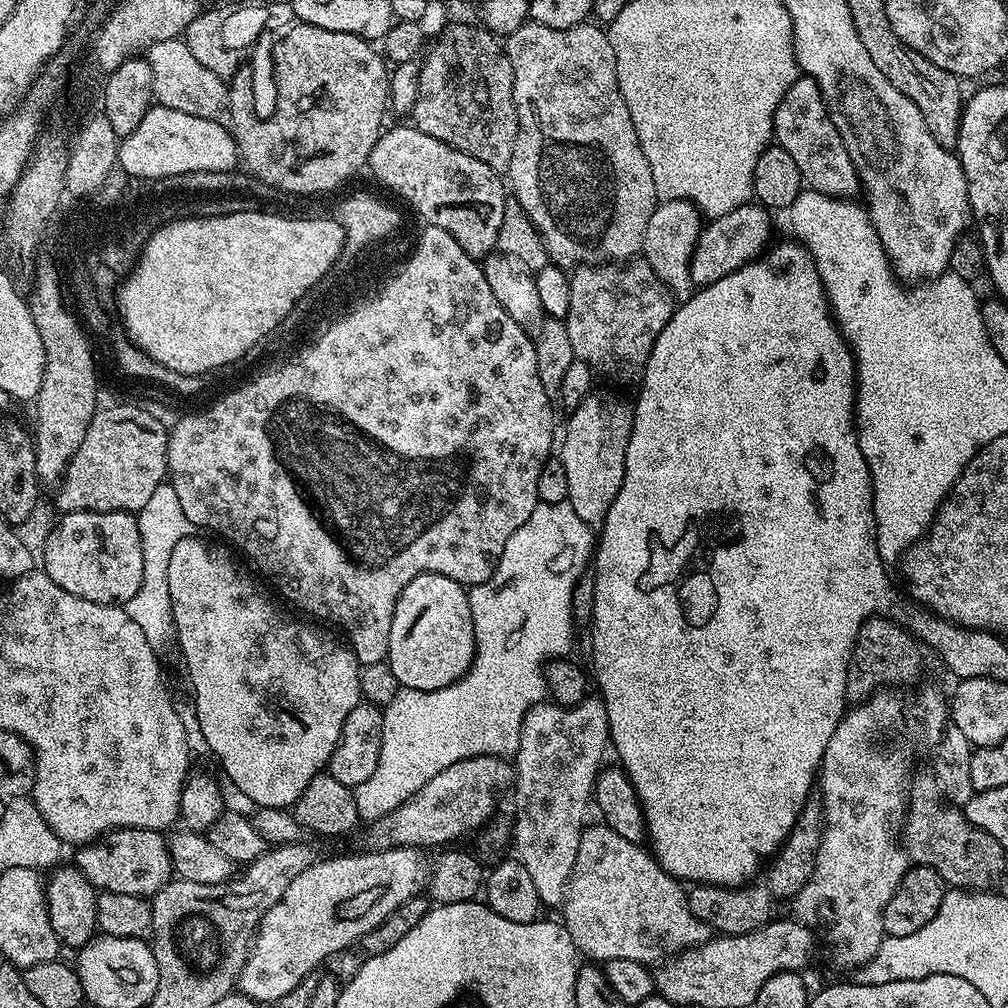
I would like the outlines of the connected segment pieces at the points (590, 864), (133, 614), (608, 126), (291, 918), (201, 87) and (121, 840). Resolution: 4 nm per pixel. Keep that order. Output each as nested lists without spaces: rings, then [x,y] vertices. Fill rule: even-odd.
[[[603,822],[591,824],[581,831],[578,858],[574,858],[574,870],[570,874],[568,893],[562,905],[562,923],[577,953],[584,955],[585,952],[592,962],[634,958],[652,966],[655,960],[663,962],[690,948],[697,948],[699,944],[705,944],[710,939],[710,929],[690,912],[685,885],[662,870],[651,851],[634,842],[626,842],[622,834],[614,834],[614,830],[610,830]]]
[[[170,482],[162,483],[136,516],[138,534],[142,538],[142,586],[138,586],[138,594],[122,605],[124,612],[146,634],[146,642],[150,642],[157,654],[163,653],[168,643],[173,643],[172,599],[170,598],[170,554],[174,554],[174,546],[182,542],[182,538],[193,535],[194,525],[182,510],[182,501],[174,494],[174,486]]]
[[[525,22],[522,26],[518,26],[518,30],[507,33],[506,36],[506,47],[512,67],[512,97],[516,107],[516,125],[518,126],[514,154],[510,158],[506,180],[510,185],[511,195],[522,206],[522,210],[526,210],[530,222],[534,222],[538,234],[544,239],[544,249],[548,252],[549,261],[556,267],[565,270],[578,268],[581,264],[631,261],[635,257],[632,255],[641,251],[646,234],[646,222],[650,222],[650,214],[654,214],[658,203],[650,162],[638,142],[638,134],[634,130],[630,110],[626,106],[626,102],[622,98],[622,90],[618,86],[614,46],[610,46],[607,31],[603,27],[595,28],[595,26],[600,27],[592,22],[575,24],[569,28],[555,28],[545,24]]]
[[[387,848],[381,852],[371,850],[359,850],[353,856],[334,856],[330,860],[317,859],[309,868],[302,870],[302,874],[298,874],[290,882],[290,886],[286,886],[286,890],[282,894],[282,898],[278,902],[274,902],[274,906],[270,906],[264,911],[264,917],[260,919],[256,926],[256,931],[252,938],[252,943],[248,950],[248,956],[245,958],[244,965],[240,970],[238,977],[238,990],[242,995],[249,996],[250,999],[259,1002],[261,1005],[271,1005],[278,998],[282,998],[286,994],[290,994],[290,990],[294,990],[294,986],[298,986],[307,976],[313,975],[323,960],[328,960],[332,955],[343,953],[345,950],[351,949],[363,936],[370,930],[374,930],[374,926],[378,926],[387,916],[394,914],[394,910],[398,910],[398,906],[402,906],[402,902],[406,902],[411,896],[417,895],[425,887],[426,873],[430,868],[430,860],[427,860],[425,853],[418,848]]]
[[[180,38],[157,42],[155,46],[150,46],[146,59],[152,79],[152,99],[159,107],[182,110],[182,114],[194,114],[210,122],[231,125],[228,84],[220,80],[218,74],[206,70],[206,66],[190,54],[187,42]]]
[[[118,828],[108,835],[92,841],[91,844],[83,845],[74,860],[75,867],[81,874],[100,892],[113,892],[114,894],[134,894],[151,898],[155,896],[162,886],[166,886],[173,879],[174,869],[172,855],[168,853],[168,840],[154,828]]]

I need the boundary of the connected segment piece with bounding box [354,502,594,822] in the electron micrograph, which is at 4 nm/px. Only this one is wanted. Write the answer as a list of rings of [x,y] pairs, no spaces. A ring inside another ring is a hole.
[[[542,504],[536,505],[534,514],[510,534],[510,542],[506,542],[506,550],[502,550],[502,558],[496,564],[494,574],[486,582],[474,584],[468,588],[468,601],[470,602],[470,618],[474,618],[474,638],[476,639],[476,653],[472,659],[472,664],[468,668],[468,673],[456,680],[450,686],[439,688],[438,690],[414,690],[413,688],[401,688],[400,693],[384,709],[384,721],[382,722],[382,750],[378,758],[378,766],[374,766],[374,774],[366,778],[354,789],[356,793],[356,805],[361,821],[371,822],[382,818],[386,814],[394,811],[399,804],[406,802],[415,792],[422,790],[434,774],[442,774],[446,766],[454,766],[454,762],[465,760],[471,756],[498,756],[501,758],[511,757],[518,750],[520,741],[520,731],[522,722],[526,714],[538,703],[541,703],[549,695],[548,679],[544,677],[544,669],[550,660],[558,660],[569,655],[572,648],[572,595],[576,592],[576,583],[580,580],[580,575],[584,572],[584,567],[589,567],[594,556],[594,532],[582,518],[571,508],[570,504]]]

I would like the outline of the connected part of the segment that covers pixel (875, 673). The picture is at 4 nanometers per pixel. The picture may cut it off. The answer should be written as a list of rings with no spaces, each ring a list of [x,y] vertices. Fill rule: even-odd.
[[[870,616],[858,630],[852,661],[848,667],[848,694],[853,701],[863,702],[889,686],[912,684],[920,676],[921,645],[916,637],[892,620]]]

